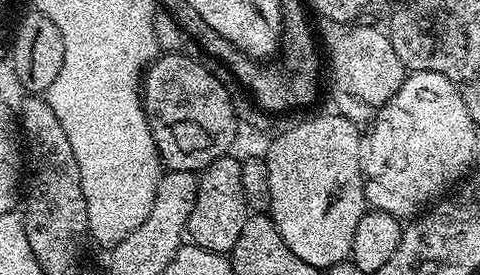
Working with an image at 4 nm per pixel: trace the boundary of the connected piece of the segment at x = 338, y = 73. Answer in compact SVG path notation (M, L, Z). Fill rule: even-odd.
M355 24L347 28L334 41L330 49L330 97L334 100L333 108L342 116L355 123L373 122L379 112L386 109L388 99L400 91L402 81L407 75L407 69L400 63L396 51L392 51L392 43L385 32L373 29L370 25Z

